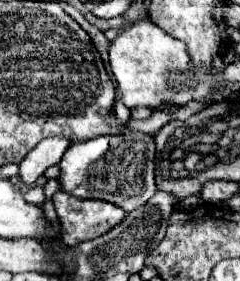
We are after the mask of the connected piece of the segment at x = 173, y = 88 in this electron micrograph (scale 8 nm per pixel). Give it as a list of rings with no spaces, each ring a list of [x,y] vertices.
[[[142,19],[120,31],[120,35],[110,43],[110,69],[118,79],[118,97],[126,107],[150,107],[172,103],[182,107],[192,99],[204,101],[214,93],[216,83],[220,85],[220,71],[212,69],[212,75],[200,73],[200,69],[190,67],[190,57],[184,43],[164,33],[150,19]]]

